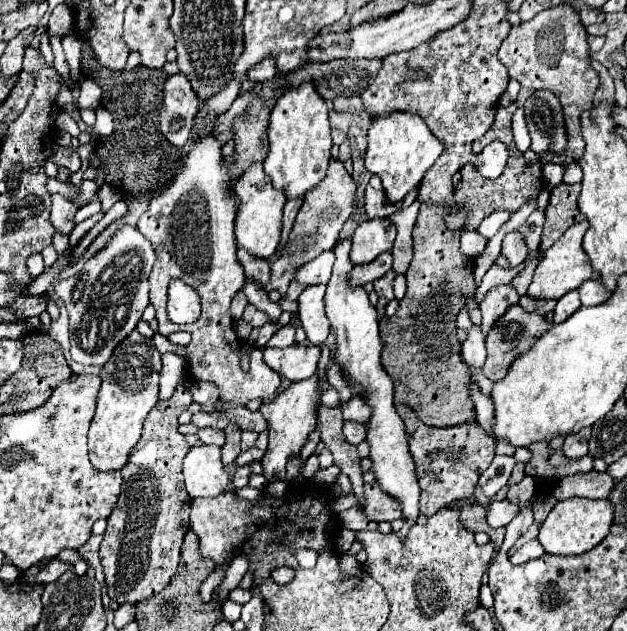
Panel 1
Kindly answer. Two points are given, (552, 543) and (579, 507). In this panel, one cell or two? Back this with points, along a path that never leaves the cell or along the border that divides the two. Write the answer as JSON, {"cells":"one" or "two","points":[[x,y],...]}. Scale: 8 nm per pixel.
{"cells":"one","points":[[561,525]]}

